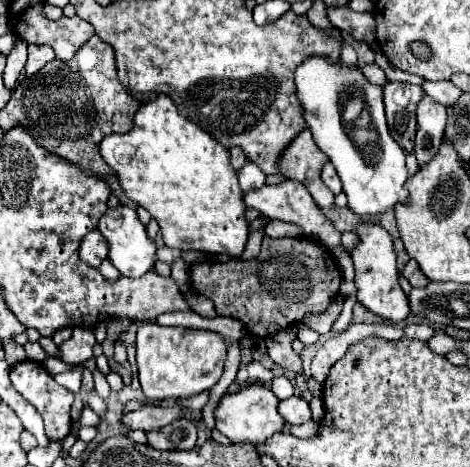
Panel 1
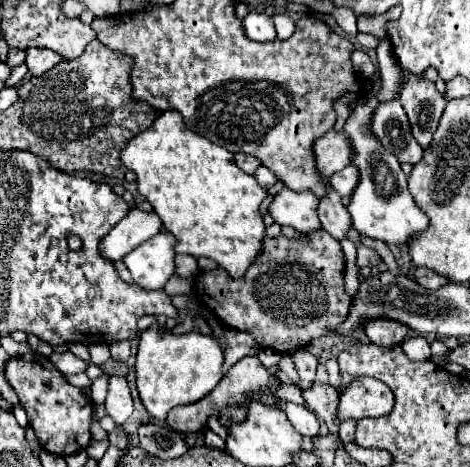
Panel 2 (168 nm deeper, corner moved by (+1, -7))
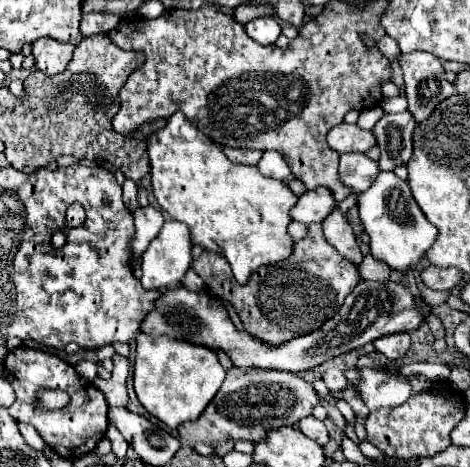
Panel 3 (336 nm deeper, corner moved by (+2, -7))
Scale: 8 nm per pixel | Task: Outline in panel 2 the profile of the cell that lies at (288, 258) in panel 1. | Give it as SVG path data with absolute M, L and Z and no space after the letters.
M325 230L309 234L311 244L291 242L283 236L263 238L263 252L243 278L231 278L223 268L201 272L203 304L229 328L249 334L257 346L293 352L323 336L329 326L341 324L351 308L343 290L345 256Z

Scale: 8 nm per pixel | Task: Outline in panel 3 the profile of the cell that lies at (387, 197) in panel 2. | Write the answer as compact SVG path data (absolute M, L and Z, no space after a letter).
M380 172L378 180L358 196L358 204L360 220L370 236L372 258L388 264L396 272L414 268L438 236L438 228L420 212L410 186L394 176L394 172Z

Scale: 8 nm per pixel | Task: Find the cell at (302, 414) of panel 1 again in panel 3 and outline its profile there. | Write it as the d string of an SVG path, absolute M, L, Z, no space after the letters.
M308 416L306 420L300 420L300 422L298 422L298 430L304 432L308 438L316 440L316 442L322 444L322 446L328 444L328 440L330 440L326 426L324 426L320 420L316 420L314 416Z

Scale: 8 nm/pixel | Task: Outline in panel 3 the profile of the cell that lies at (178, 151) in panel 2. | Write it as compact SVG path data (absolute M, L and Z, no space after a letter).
M180 110L160 132L150 136L148 156L152 190L160 208L170 218L188 224L194 244L226 256L238 284L246 284L256 268L276 264L292 254L294 240L288 234L288 224L298 196L286 182L262 176L256 166L230 162L208 136L198 130L192 134L192 124Z

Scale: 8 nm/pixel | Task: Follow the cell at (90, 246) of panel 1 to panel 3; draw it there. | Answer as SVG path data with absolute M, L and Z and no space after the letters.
M152 206L134 210L134 226L136 226L136 236L132 240L132 252L134 252L134 256L144 254L148 244L160 232L162 224L164 224L164 214L160 210L156 210Z

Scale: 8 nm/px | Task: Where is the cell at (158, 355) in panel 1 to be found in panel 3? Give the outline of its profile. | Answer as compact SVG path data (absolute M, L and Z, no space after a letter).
M142 336L136 338L136 364L134 364L134 390L140 404L170 428L184 422L194 422L206 410L224 382L226 370L210 348L198 348L184 340L170 340L168 336Z

